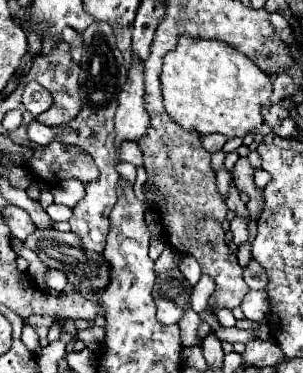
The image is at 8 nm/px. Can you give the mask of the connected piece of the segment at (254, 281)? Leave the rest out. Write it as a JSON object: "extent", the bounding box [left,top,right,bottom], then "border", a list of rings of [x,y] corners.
{"extent":[243,259,268,290],"border":[[[254,259],[250,261],[250,265],[246,269],[243,269],[243,277],[248,286],[255,290],[265,290],[268,284],[264,267],[260,267],[260,263],[256,263]]]}

